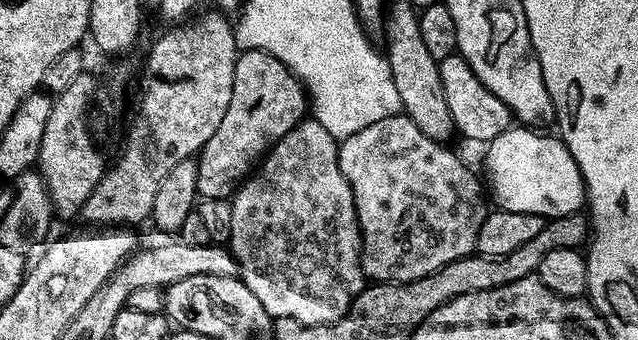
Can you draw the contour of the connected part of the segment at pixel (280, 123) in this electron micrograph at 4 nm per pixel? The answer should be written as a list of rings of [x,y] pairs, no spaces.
[[[244,49],[240,52],[235,70],[233,71],[233,96],[221,124],[217,131],[213,131],[209,143],[200,149],[197,154],[199,166],[197,167],[197,191],[200,198],[221,199],[230,198],[241,182],[252,172],[253,166],[266,154],[271,146],[279,142],[282,137],[289,135],[295,125],[305,120],[309,113],[309,98],[302,81],[294,77],[273,55],[260,49]]]

